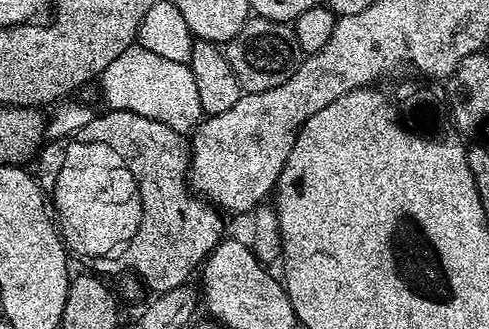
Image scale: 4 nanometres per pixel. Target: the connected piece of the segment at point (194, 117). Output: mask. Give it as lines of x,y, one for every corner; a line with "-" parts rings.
139,44
129,46
126,52
122,52
122,56
118,56
118,60
113,60
104,69
98,79
99,86
108,110
134,112
138,116
158,120
183,135
195,130
202,121
194,72
187,62
166,60

